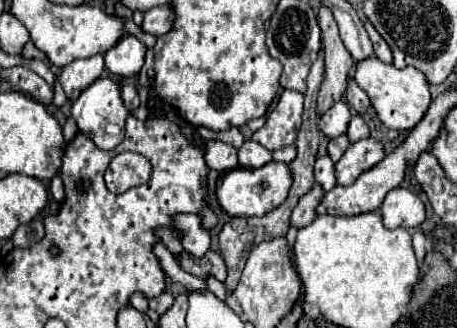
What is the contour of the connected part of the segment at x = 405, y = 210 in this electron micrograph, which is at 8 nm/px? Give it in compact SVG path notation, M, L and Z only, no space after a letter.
M399 186L385 196L379 214L385 228L417 228L425 220L425 204L419 196Z

